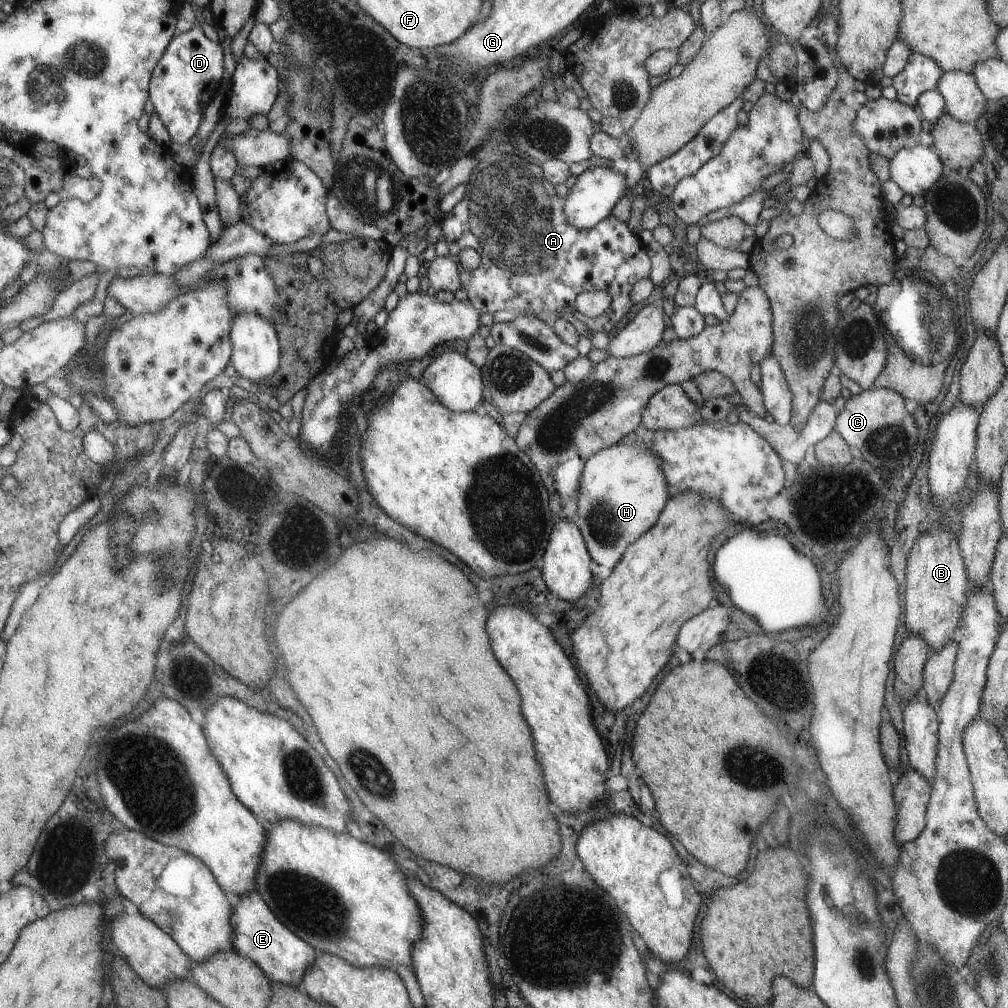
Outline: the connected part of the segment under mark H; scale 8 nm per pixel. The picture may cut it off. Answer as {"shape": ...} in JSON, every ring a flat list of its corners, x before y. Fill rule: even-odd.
{"shape":[[621,441,597,452,588,460,580,477,577,511,572,520,577,524,593,562,608,569,613,569,619,563,623,550,635,538,645,535,645,532,655,524,657,516,660,516,662,512,661,508,664,508,665,505,665,494,667,494,665,492,665,482,658,461,640,443]]}

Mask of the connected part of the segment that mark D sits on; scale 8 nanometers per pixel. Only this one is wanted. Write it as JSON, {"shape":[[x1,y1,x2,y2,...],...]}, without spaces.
{"shape":[[195,18,193,28,171,38,149,78,149,98,170,136,171,142,186,144,196,134,204,109,219,88,222,76,222,48,211,42]]}

